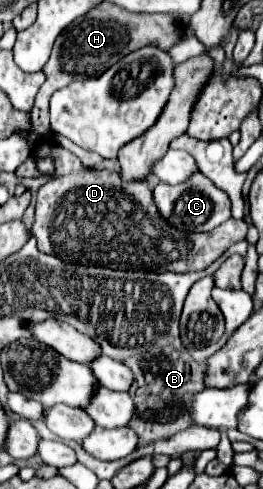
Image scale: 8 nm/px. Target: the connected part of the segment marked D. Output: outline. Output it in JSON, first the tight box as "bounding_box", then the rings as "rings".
{"bounding_box":[16,148,246,272],"rings":[[[64,148],[30,152],[26,162],[16,168],[16,176],[44,176],[36,166],[42,156],[52,158],[54,180],[38,190],[32,234],[38,240],[38,250],[46,254],[54,254],[66,262],[124,270],[192,272],[204,270],[218,260],[228,246],[246,238],[246,222],[234,218],[210,230],[210,234],[182,234],[182,230],[174,230],[158,214],[148,182],[122,182],[120,174],[114,170],[90,170],[82,166],[74,154],[66,156]]]}

